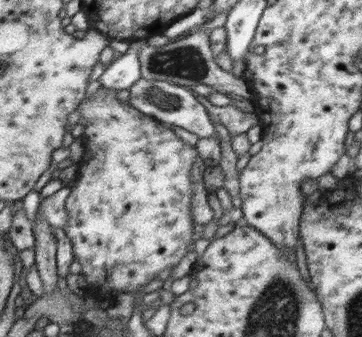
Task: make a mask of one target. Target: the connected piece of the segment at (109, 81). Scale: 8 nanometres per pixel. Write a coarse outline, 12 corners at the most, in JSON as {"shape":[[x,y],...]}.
{"shape":[[130,40],[126,53],[105,66],[105,88],[130,89],[141,79],[139,49]]}

